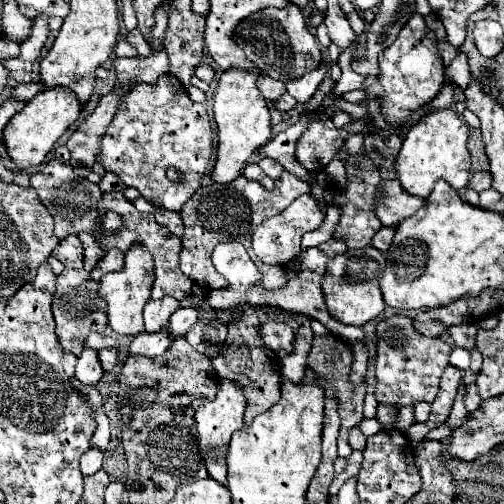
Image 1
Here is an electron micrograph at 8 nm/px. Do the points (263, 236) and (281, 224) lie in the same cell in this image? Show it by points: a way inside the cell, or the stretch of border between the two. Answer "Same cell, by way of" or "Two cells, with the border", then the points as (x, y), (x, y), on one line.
Same cell, by way of (273, 228)

